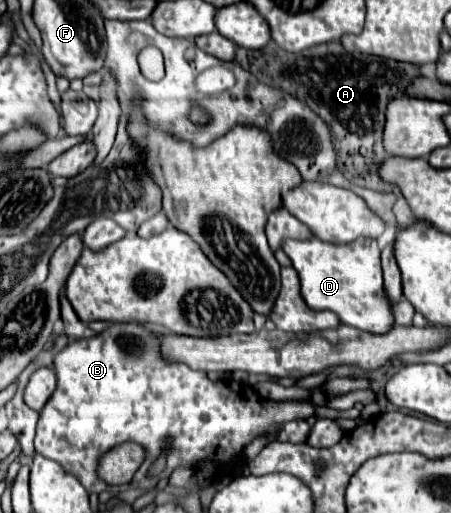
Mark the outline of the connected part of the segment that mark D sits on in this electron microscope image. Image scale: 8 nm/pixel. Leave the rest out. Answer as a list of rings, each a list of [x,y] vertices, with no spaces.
[[[316,237],[308,241],[286,239],[282,249],[298,271],[302,297],[312,309],[334,311],[342,323],[366,333],[382,335],[394,327],[394,305],[384,291],[380,247],[374,239],[356,239],[350,245],[332,245]]]

